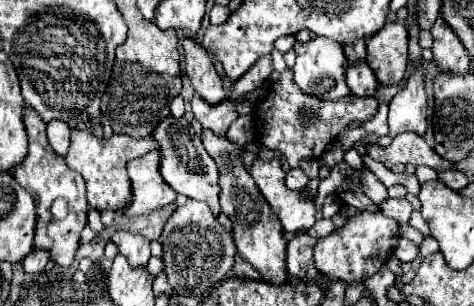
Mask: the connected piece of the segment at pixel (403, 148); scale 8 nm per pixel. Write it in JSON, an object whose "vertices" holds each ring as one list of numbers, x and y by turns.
{"vertices":[[403,133,397,135,389,147,381,145,367,145,367,153,375,159,381,161,385,167,397,165,397,163,413,163,413,165,427,165,433,167,435,171,447,171,453,165,449,161,443,161,435,149,431,149,425,139,417,133]]}

